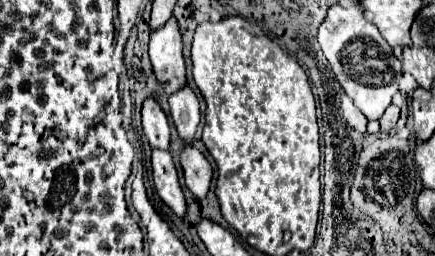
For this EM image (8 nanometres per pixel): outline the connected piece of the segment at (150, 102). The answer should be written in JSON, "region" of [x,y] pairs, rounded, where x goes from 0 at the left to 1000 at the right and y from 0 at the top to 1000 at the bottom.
{"region":[[[333,383],[324,422],[329,516],[347,563],[347,578],[389,578],[389,477],[356,383]]]}

